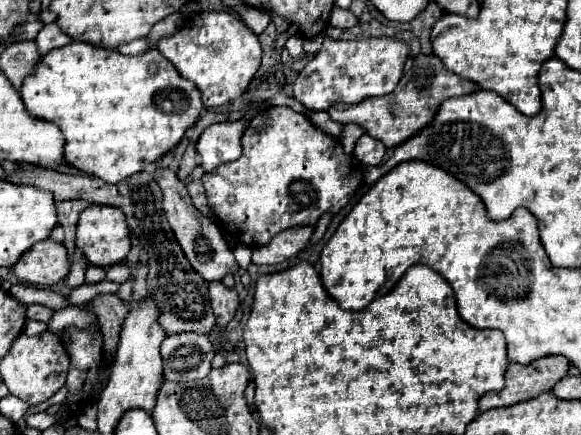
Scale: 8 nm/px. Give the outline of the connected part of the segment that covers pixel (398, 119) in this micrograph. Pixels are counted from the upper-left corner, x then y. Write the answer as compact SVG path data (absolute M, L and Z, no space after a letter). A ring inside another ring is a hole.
M417 55L417 57L413 57L411 75L403 75L393 93L381 95L381 97L367 97L361 103L353 103L353 105L337 103L327 113L333 117L333 121L337 121L341 125L347 125L347 123L359 125L361 129L365 129L367 135L383 141L385 147L393 149L401 141L405 141L413 133L417 133L421 127L425 127L433 119L441 101L445 101L449 97L467 95L475 89L477 89L477 85L473 81L467 81L467 79L447 71L447 67L435 55Z

